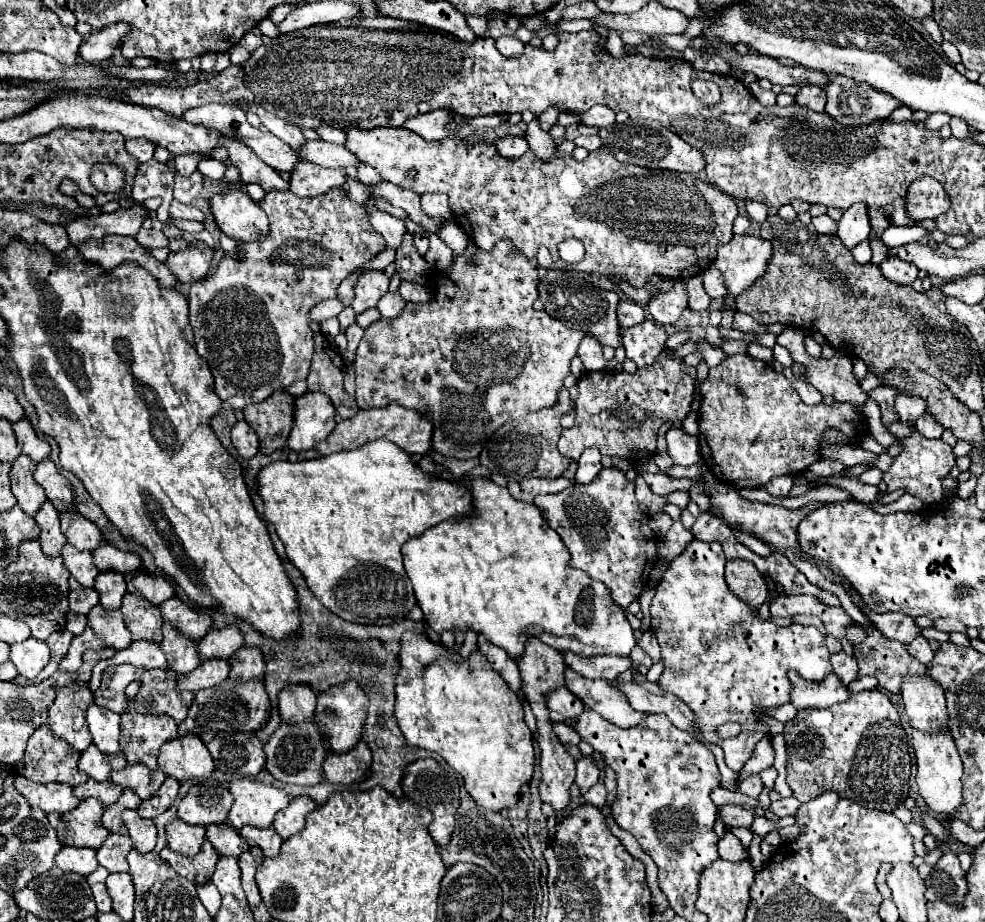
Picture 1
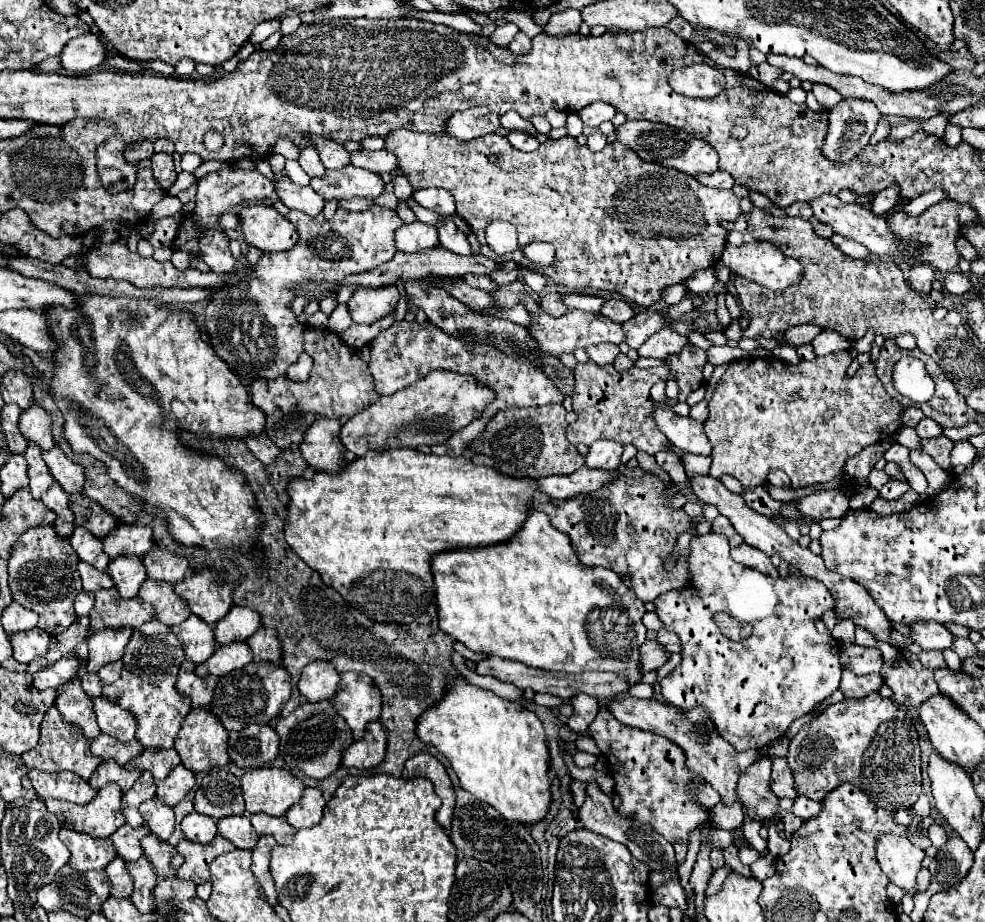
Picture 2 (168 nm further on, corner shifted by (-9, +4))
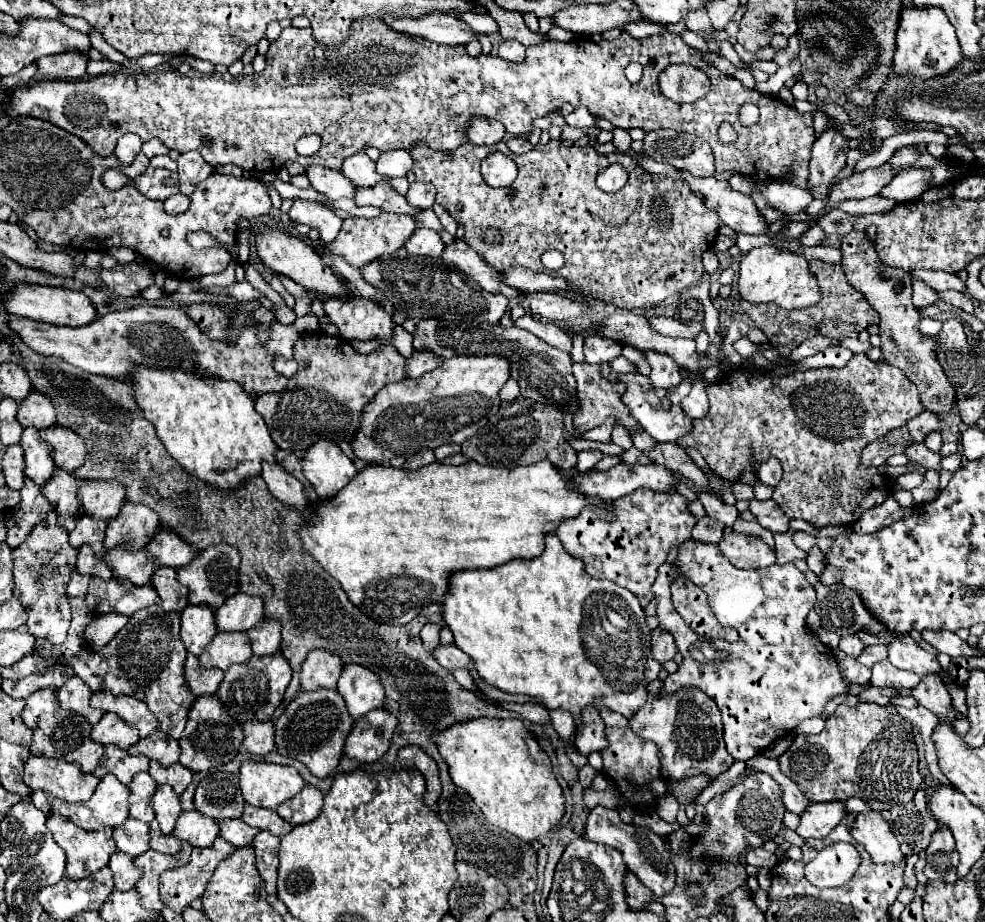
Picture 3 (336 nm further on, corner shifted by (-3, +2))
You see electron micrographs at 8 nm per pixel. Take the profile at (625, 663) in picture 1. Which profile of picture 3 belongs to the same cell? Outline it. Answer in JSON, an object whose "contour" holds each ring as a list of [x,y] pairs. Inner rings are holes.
{"contour":[[[657,626],[651,632],[651,638],[653,638],[651,644],[653,644],[653,656],[655,656],[655,660],[659,660],[659,662],[673,660],[673,656],[677,654],[677,646],[675,646],[673,636],[667,630],[663,630],[663,628]]]}

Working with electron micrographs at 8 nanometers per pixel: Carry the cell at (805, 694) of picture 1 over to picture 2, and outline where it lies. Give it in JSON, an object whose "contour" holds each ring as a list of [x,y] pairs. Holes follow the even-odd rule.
{"contour":[[[847,668],[843,670],[843,678],[839,684],[839,690],[843,692],[845,698],[863,698],[871,692],[877,692],[881,686],[883,678],[879,674],[869,674],[869,676],[857,676],[849,672]]]}

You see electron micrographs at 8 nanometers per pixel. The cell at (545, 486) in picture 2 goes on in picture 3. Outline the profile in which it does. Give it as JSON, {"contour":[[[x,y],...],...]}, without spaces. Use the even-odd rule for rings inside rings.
{"contour":[[[617,464],[605,472],[587,472],[573,478],[575,490],[583,494],[595,494],[615,500],[635,492],[637,488],[649,488],[655,492],[673,492],[679,478],[659,464]]]}

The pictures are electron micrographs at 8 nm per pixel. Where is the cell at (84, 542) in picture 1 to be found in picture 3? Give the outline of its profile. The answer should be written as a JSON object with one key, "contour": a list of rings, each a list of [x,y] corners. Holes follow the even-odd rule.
{"contour":[[[83,478],[77,496],[79,496],[79,502],[81,502],[85,514],[99,518],[99,520],[115,518],[125,500],[123,484],[119,480]]]}

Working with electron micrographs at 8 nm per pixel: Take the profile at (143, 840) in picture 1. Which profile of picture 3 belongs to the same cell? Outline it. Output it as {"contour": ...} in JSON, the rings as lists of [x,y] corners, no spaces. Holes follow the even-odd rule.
{"contour":[[[161,784],[161,786],[157,786],[157,792],[151,798],[151,804],[155,808],[155,818],[159,820],[161,832],[171,834],[179,814],[183,812],[183,808],[179,804],[179,794],[175,794],[175,790],[169,784]]]}

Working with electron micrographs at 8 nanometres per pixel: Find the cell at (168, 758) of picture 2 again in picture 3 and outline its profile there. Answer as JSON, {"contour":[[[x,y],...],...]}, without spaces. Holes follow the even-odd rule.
{"contour":[[[161,730],[149,734],[147,738],[141,738],[135,746],[129,746],[129,754],[145,754],[147,758],[157,760],[161,766],[171,766],[179,760],[181,748],[177,740],[167,738],[167,734],[161,734]]]}

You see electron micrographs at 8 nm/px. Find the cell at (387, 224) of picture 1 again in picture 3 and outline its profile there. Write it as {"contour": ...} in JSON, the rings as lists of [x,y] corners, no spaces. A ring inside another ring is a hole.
{"contour":[[[419,228],[415,230],[415,234],[407,240],[405,244],[407,252],[413,256],[429,256],[429,258],[439,258],[445,244],[441,240],[441,236],[435,230],[427,230],[427,228]]]}

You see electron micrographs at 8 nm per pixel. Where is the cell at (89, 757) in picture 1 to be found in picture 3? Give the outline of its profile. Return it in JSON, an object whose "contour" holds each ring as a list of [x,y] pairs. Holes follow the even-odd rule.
{"contour":[[[105,714],[95,726],[91,738],[103,746],[115,744],[121,750],[127,750],[131,744],[139,740],[139,730],[135,726],[123,722],[117,714]]]}

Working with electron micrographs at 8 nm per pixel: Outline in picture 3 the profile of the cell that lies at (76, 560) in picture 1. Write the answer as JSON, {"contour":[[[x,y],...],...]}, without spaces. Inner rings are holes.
{"contour":[[[83,516],[79,520],[79,524],[75,526],[75,530],[69,532],[69,542],[71,542],[71,546],[77,546],[77,548],[83,544],[91,544],[97,558],[103,558],[107,552],[103,546],[105,528],[107,528],[107,522],[99,522],[97,518]]]}

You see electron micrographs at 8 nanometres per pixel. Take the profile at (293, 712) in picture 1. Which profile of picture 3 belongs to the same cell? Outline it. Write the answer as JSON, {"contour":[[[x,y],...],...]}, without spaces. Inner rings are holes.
{"contour":[[[311,650],[301,666],[301,688],[317,690],[317,688],[337,688],[337,680],[343,672],[343,662],[337,654],[327,650]]]}

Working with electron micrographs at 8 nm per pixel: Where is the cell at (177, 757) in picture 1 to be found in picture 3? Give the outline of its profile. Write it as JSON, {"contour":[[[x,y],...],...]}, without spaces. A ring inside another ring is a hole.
{"contour":[[[203,694],[191,706],[187,726],[179,738],[181,746],[179,762],[193,772],[203,772],[213,766],[223,766],[237,756],[237,752],[241,750],[241,742],[243,742],[241,724],[231,722],[231,716],[227,714],[227,710],[223,710],[223,704],[219,702],[219,698],[215,698],[215,694]]]}

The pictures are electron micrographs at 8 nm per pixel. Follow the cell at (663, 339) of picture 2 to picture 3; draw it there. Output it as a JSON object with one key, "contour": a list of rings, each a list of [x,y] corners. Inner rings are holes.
{"contour":[[[647,350],[645,354],[651,364],[649,380],[655,390],[671,390],[671,388],[679,386],[679,382],[681,382],[679,366],[671,356],[661,354],[661,352],[653,352],[653,350]]]}

